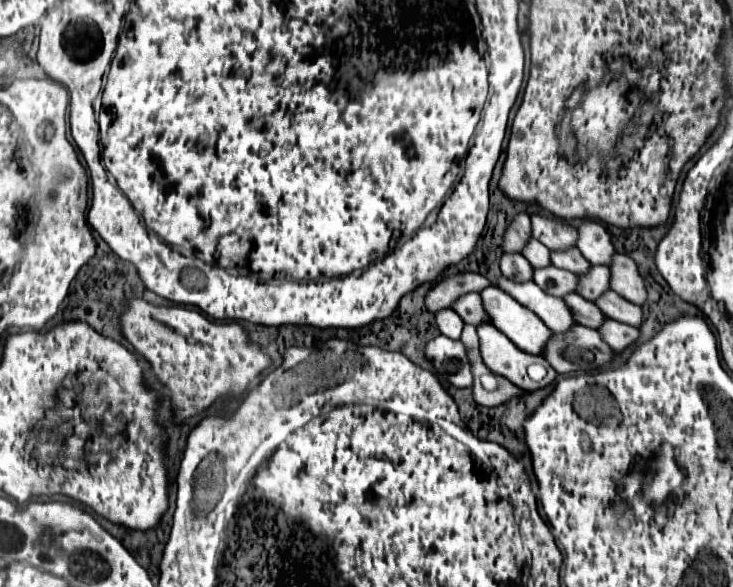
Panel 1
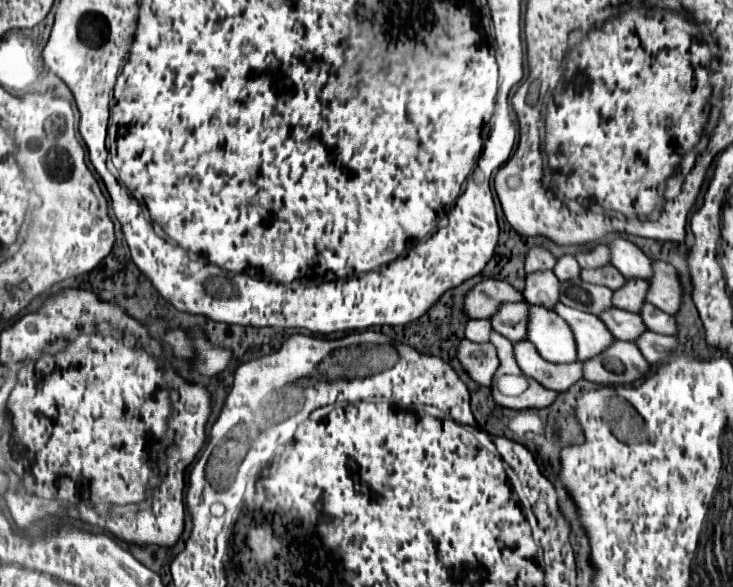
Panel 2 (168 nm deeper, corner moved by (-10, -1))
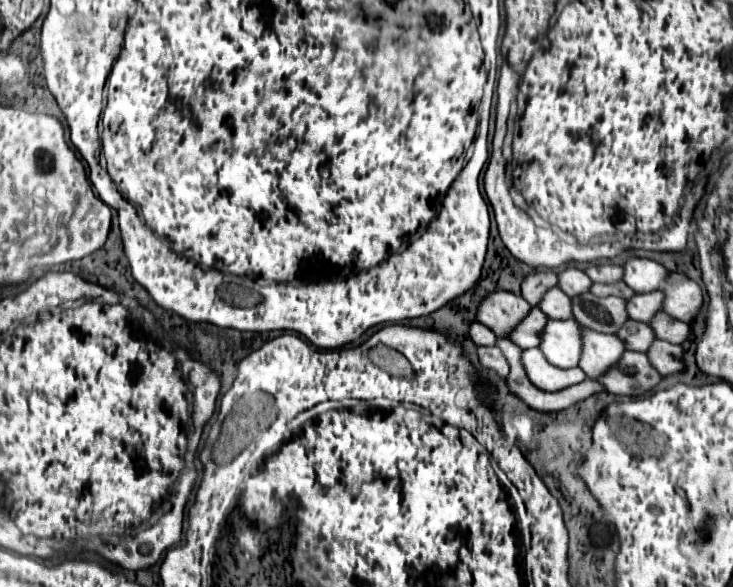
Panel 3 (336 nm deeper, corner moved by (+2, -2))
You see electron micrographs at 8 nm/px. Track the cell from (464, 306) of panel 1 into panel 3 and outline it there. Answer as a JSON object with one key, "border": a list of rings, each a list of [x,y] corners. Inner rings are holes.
{"border":[[[530,308],[530,312],[510,330],[508,338],[520,346],[522,350],[526,348],[536,348],[538,342],[540,342],[540,330],[544,328],[544,322],[546,322],[546,314],[540,310],[540,308]]]}

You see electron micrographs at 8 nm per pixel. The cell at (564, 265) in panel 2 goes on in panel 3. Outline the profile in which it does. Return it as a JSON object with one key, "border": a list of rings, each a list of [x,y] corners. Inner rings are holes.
{"border":[[[564,268],[562,272],[558,272],[558,288],[568,296],[588,292],[590,284],[592,280],[588,280],[588,276],[578,268]]]}

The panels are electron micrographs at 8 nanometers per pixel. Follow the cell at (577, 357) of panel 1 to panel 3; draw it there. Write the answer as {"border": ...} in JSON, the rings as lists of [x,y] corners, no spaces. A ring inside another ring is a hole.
{"border":[[[626,350],[614,366],[610,366],[604,374],[600,374],[600,378],[594,380],[612,394],[640,396],[652,390],[660,382],[660,378],[662,376],[650,366],[646,354]]]}

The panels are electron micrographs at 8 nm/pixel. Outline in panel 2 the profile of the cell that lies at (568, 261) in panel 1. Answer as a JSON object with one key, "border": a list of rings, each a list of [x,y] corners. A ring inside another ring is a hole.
{"border":[[[608,265],[608,267],[602,267],[602,269],[584,269],[582,271],[582,281],[590,281],[592,285],[604,285],[612,291],[620,289],[620,285],[624,285],[624,277],[622,273],[618,273],[616,267]]]}

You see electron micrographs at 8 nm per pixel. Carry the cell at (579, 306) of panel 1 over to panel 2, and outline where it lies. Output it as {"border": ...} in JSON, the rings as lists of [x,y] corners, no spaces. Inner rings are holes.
{"border":[[[610,309],[604,311],[600,315],[600,319],[606,323],[606,327],[610,329],[610,333],[620,339],[620,341],[636,341],[646,329],[644,321],[640,315],[630,313],[630,311],[622,311],[622,309]]]}

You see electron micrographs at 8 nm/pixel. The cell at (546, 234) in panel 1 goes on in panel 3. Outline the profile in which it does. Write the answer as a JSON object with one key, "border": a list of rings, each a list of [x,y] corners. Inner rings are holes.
{"border":[[[616,264],[588,266],[584,272],[588,278],[592,278],[592,282],[618,282],[618,280],[622,280],[622,268]]]}

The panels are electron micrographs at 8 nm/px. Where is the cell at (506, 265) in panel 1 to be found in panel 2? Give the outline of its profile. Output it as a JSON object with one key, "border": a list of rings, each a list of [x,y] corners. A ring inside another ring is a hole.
{"border":[[[538,271],[526,275],[526,289],[524,297],[530,305],[540,305],[552,309],[552,305],[560,303],[560,281],[554,277],[552,271]]]}

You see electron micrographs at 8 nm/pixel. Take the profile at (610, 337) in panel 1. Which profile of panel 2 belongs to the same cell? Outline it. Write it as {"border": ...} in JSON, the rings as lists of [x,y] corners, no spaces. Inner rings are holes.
{"border":[[[646,331],[640,339],[636,339],[636,345],[642,349],[642,355],[648,359],[650,365],[660,365],[678,347],[678,341],[676,337],[666,337]]]}

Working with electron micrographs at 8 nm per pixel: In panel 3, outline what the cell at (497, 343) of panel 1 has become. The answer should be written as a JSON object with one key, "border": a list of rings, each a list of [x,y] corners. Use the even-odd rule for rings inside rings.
{"border":[[[538,348],[524,350],[522,356],[520,356],[520,360],[522,360],[522,366],[524,366],[528,378],[530,378],[540,390],[546,390],[546,392],[562,390],[564,386],[578,384],[578,382],[582,382],[582,380],[586,378],[580,368],[568,368],[568,370],[554,368],[552,364],[546,362],[544,354],[540,354]]]}

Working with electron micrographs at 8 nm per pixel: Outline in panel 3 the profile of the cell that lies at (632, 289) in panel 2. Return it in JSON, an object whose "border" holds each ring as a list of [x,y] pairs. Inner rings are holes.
{"border":[[[658,290],[634,294],[632,298],[626,300],[626,312],[632,320],[648,322],[648,320],[652,320],[652,314],[656,314],[660,310],[660,298],[664,298],[664,296]]]}

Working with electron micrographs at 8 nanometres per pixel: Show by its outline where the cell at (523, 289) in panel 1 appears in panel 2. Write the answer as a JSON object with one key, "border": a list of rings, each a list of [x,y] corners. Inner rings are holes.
{"border":[[[556,305],[554,311],[572,327],[580,361],[588,361],[612,345],[612,333],[596,315],[566,305]]]}

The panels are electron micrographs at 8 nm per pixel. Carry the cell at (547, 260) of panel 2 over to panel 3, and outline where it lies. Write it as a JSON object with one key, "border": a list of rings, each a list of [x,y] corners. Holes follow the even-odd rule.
{"border":[[[534,270],[532,274],[528,274],[524,280],[522,280],[522,296],[524,300],[530,304],[530,306],[536,306],[542,298],[542,294],[556,286],[558,284],[558,278],[556,278],[556,272],[552,270],[546,270],[546,272],[538,272]]]}

